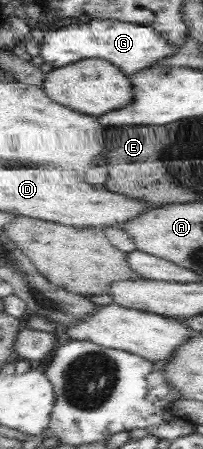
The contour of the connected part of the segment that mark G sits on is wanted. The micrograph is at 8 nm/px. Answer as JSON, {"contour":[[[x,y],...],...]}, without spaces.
{"contour":[[[91,19],[81,24],[69,24],[65,28],[42,25],[43,38],[39,55],[43,63],[53,69],[70,65],[83,59],[99,58],[108,61],[128,77],[138,70],[157,67],[157,61],[164,57],[171,57],[180,50],[175,44],[170,44],[160,32],[154,28],[138,26],[137,23],[123,23],[114,19]]]}

